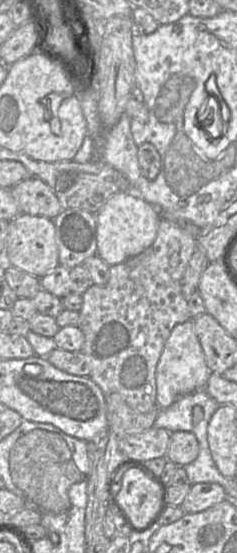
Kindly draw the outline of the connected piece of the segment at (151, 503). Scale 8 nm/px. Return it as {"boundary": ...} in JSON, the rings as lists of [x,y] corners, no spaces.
{"boundary":[[[132,467],[120,476],[115,502],[135,526],[142,527],[159,508],[160,488],[140,469]]]}

